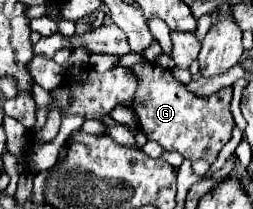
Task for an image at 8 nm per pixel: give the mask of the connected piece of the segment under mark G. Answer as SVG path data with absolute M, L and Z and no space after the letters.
M137 63L131 65L131 71L135 71L135 77L139 79L139 87L135 91L135 99L131 99L131 103L123 103L123 107L133 111L137 125L143 129L147 139L155 139L163 149L175 149L187 159L205 159L207 163L215 163L217 153L231 139L231 131L235 127L229 111L231 87L201 99L179 83L169 69L163 69L157 63Z

